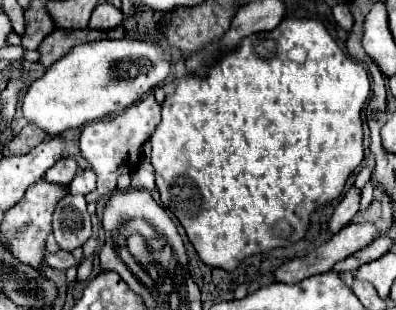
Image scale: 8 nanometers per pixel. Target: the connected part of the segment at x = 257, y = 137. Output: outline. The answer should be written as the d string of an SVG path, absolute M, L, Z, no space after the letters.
M283 19L273 31L255 33L241 43L239 49L223 53L217 63L209 69L207 77L187 75L179 79L177 91L163 103L163 119L151 135L151 163L155 167L155 183L161 193L161 203L179 219L189 241L193 243L201 261L209 267L219 267L225 271L237 269L237 265L257 253L265 253L279 247L289 247L295 241L303 239L309 229L311 213L325 203L331 203L343 193L349 173L363 161L363 125L361 125L361 107L365 105L371 91L371 81L361 63L347 57L337 43L331 39L321 21L315 19Z

